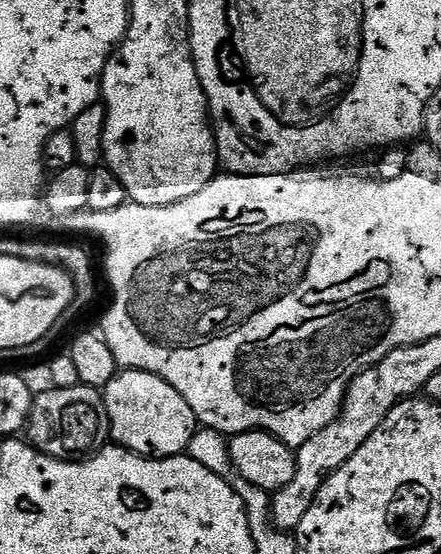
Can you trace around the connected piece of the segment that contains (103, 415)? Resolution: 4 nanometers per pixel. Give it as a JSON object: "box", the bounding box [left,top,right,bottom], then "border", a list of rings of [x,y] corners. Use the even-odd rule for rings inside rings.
{"box":[26,386,109,460],"border":[[[95,386],[47,388],[32,399],[26,438],[42,454],[61,460],[76,460],[109,445],[108,413],[104,395]]]}

